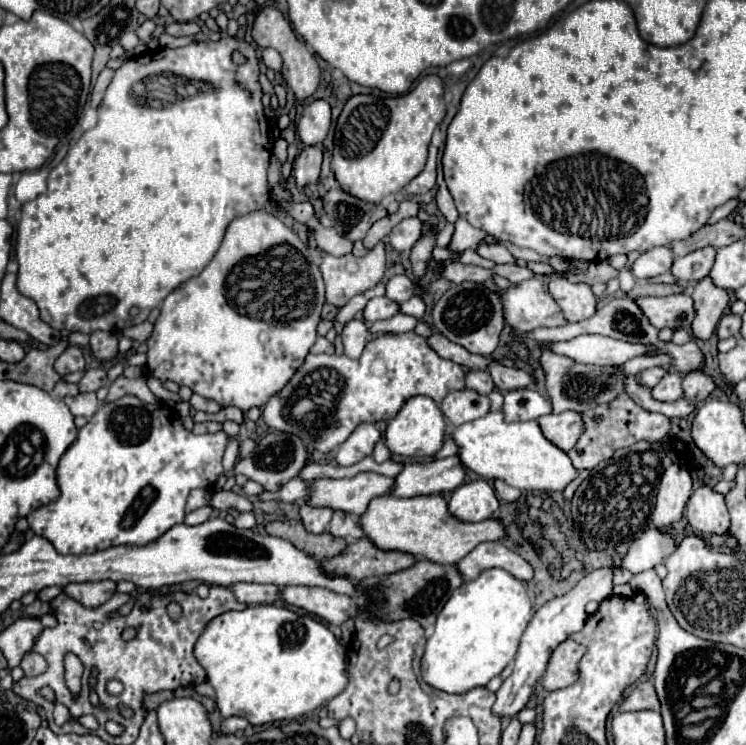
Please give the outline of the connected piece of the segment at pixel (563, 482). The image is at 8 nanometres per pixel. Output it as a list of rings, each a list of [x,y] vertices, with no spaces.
[[[488,413],[474,423],[460,425],[452,431],[460,451],[462,463],[472,469],[474,473],[482,475],[488,481],[502,479],[504,483],[520,489],[520,491],[544,491],[544,493],[558,493],[564,491],[570,481],[576,479],[578,471],[570,463],[570,457],[560,447],[554,447],[538,427],[536,421],[526,423],[506,423],[504,415]]]

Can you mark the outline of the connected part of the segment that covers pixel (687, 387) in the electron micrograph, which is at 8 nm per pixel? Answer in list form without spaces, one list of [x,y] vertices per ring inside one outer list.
[[[694,369],[694,371],[690,371],[690,375],[684,375],[682,387],[684,387],[684,397],[690,403],[702,403],[716,389],[716,383],[714,383],[712,375],[708,375],[700,369]]]

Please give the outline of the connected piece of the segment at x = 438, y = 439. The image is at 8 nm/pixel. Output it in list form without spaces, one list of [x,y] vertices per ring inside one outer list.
[[[416,395],[406,401],[406,405],[400,409],[400,413],[388,421],[386,429],[386,445],[394,455],[402,455],[408,459],[422,459],[422,457],[432,457],[436,451],[442,449],[446,437],[446,421],[440,411],[440,407],[430,399]]]

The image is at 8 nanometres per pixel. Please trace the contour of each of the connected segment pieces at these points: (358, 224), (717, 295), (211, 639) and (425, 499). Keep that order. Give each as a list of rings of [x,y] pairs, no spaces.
[[[332,187],[322,197],[322,205],[326,215],[332,219],[332,227],[350,241],[364,239],[364,235],[372,227],[372,211],[376,209],[376,205],[352,197],[338,187]]]
[[[706,275],[700,279],[692,293],[696,305],[696,319],[692,321],[692,333],[698,339],[710,339],[718,321],[730,305],[730,295],[726,289],[714,285],[714,281]]]
[[[252,605],[252,607],[246,607],[242,611],[226,611],[226,615],[214,617],[206,625],[206,631],[198,637],[196,647],[194,647],[194,655],[196,655],[198,663],[206,669],[208,683],[216,691],[216,703],[218,703],[218,709],[220,709],[222,717],[240,715],[240,717],[246,717],[252,725],[265,725],[272,723],[272,721],[290,721],[306,716],[312,713],[316,707],[320,707],[322,703],[328,703],[332,697],[336,697],[348,683],[348,677],[346,677],[346,649],[338,643],[334,633],[326,625],[316,621],[316,619],[312,619],[312,625],[310,625],[310,621],[306,621],[306,617],[298,615],[296,611],[286,609],[282,605]]]
[[[418,495],[418,497],[376,497],[368,511],[360,517],[360,525],[370,541],[384,551],[404,551],[418,559],[430,559],[434,563],[458,563],[464,559],[478,543],[484,541],[504,541],[506,527],[500,519],[484,519],[478,523],[466,523],[450,515],[448,503],[442,495]]]

